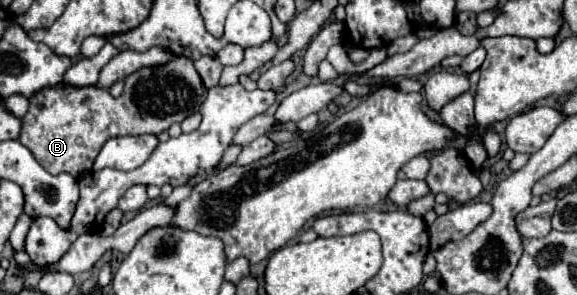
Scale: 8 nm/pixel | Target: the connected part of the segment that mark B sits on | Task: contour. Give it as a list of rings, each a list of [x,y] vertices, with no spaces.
[[[172,56],[170,62],[156,66],[156,68],[140,68],[138,72],[126,78],[124,90],[117,98],[109,90],[97,86],[76,88],[68,84],[58,84],[54,88],[42,88],[30,98],[30,108],[22,118],[22,132],[20,142],[34,154],[34,158],[44,166],[50,174],[66,172],[74,178],[82,176],[84,172],[92,170],[94,156],[98,156],[98,148],[110,138],[116,136],[140,136],[140,134],[160,134],[168,130],[174,122],[182,122],[186,116],[200,110],[206,98],[206,88],[196,72],[194,64],[186,56]]]

